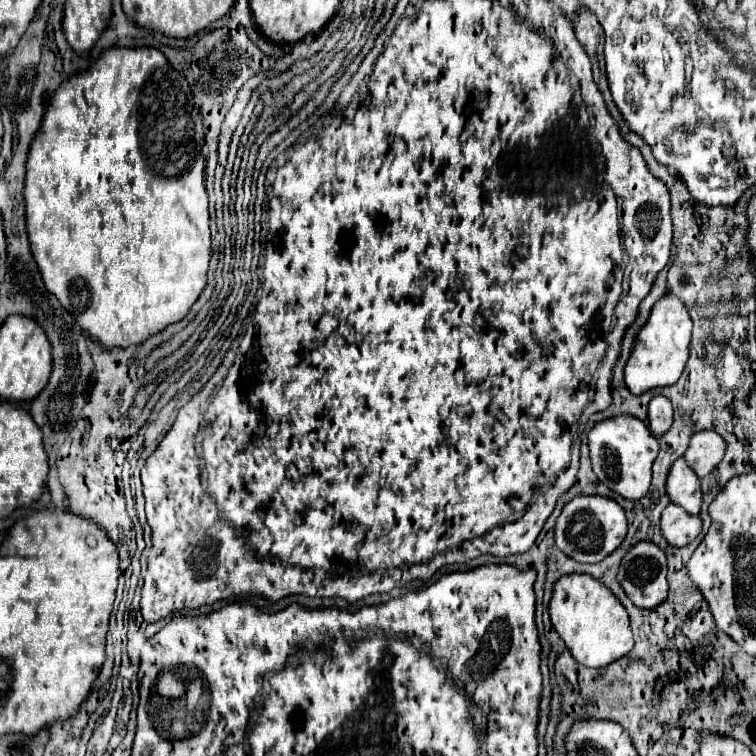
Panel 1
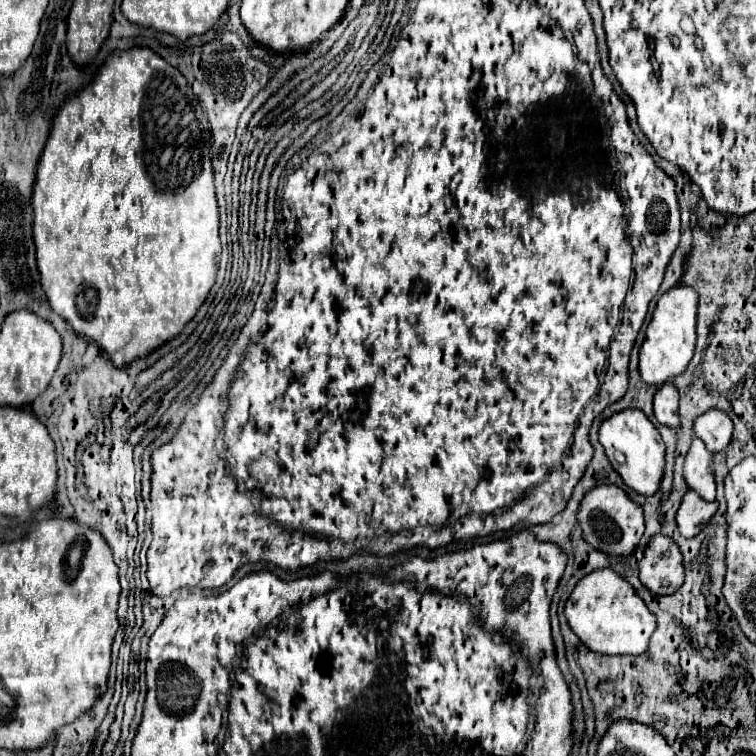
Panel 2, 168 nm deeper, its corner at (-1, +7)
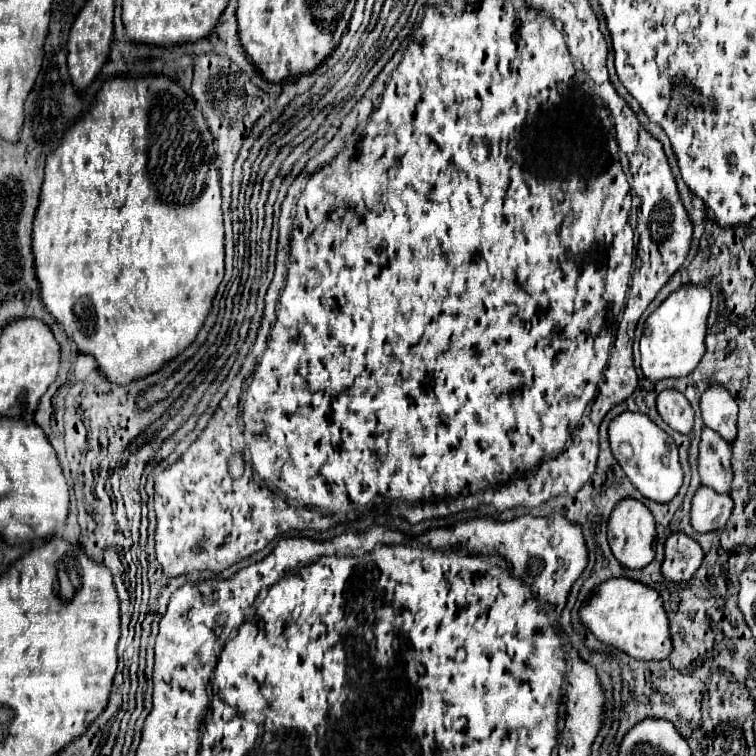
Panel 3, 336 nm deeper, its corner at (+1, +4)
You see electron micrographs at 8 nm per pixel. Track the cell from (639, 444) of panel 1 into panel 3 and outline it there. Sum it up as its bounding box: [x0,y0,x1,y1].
[608,412,682,502]

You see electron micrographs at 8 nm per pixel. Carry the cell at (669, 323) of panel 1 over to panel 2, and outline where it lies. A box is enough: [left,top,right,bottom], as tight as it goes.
[640,285,698,385]

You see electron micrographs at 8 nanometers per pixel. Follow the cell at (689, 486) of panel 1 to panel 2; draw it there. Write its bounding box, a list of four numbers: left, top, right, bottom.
[684,437,716,501]

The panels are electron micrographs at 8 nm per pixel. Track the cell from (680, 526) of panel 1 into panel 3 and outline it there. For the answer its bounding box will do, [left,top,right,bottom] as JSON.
[690,486,734,534]

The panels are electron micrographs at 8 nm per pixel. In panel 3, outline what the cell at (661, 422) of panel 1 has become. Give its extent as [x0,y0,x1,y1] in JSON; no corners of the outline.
[656,388,694,434]

